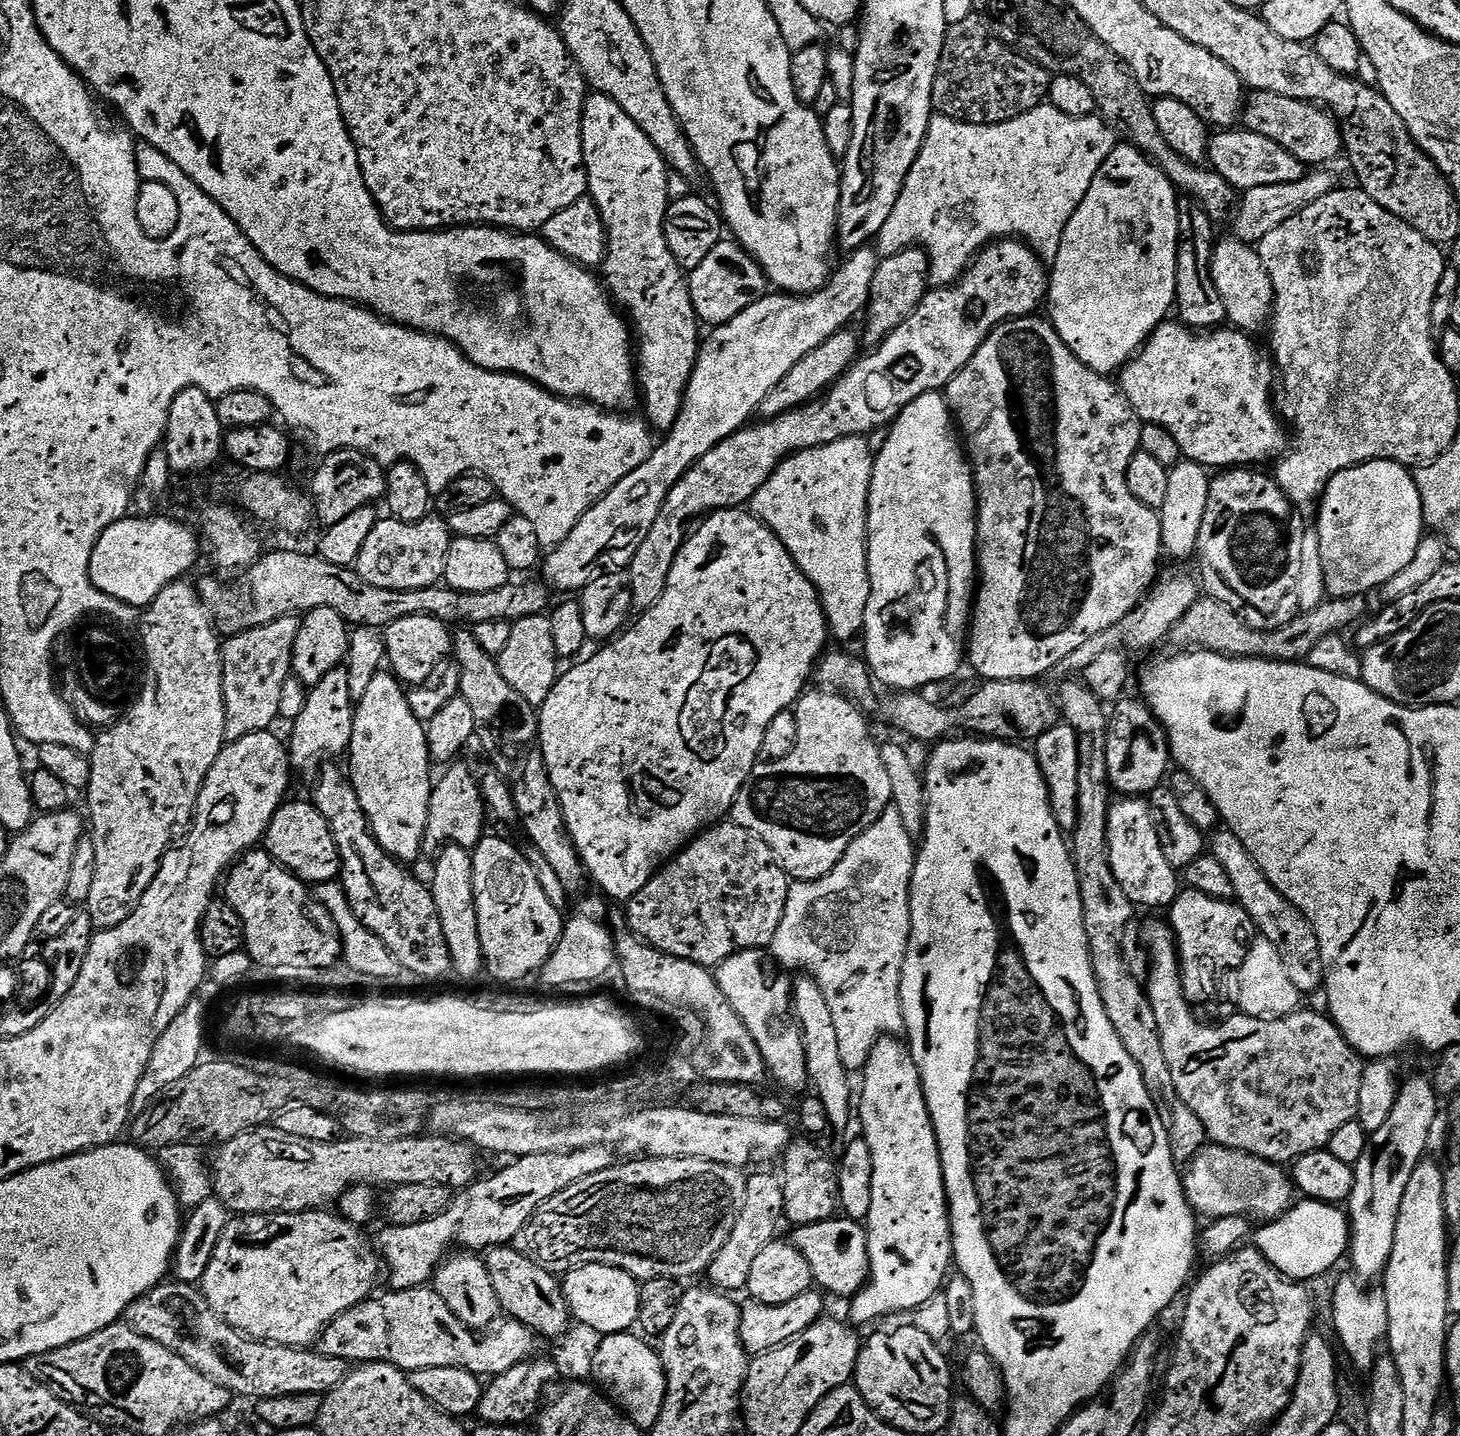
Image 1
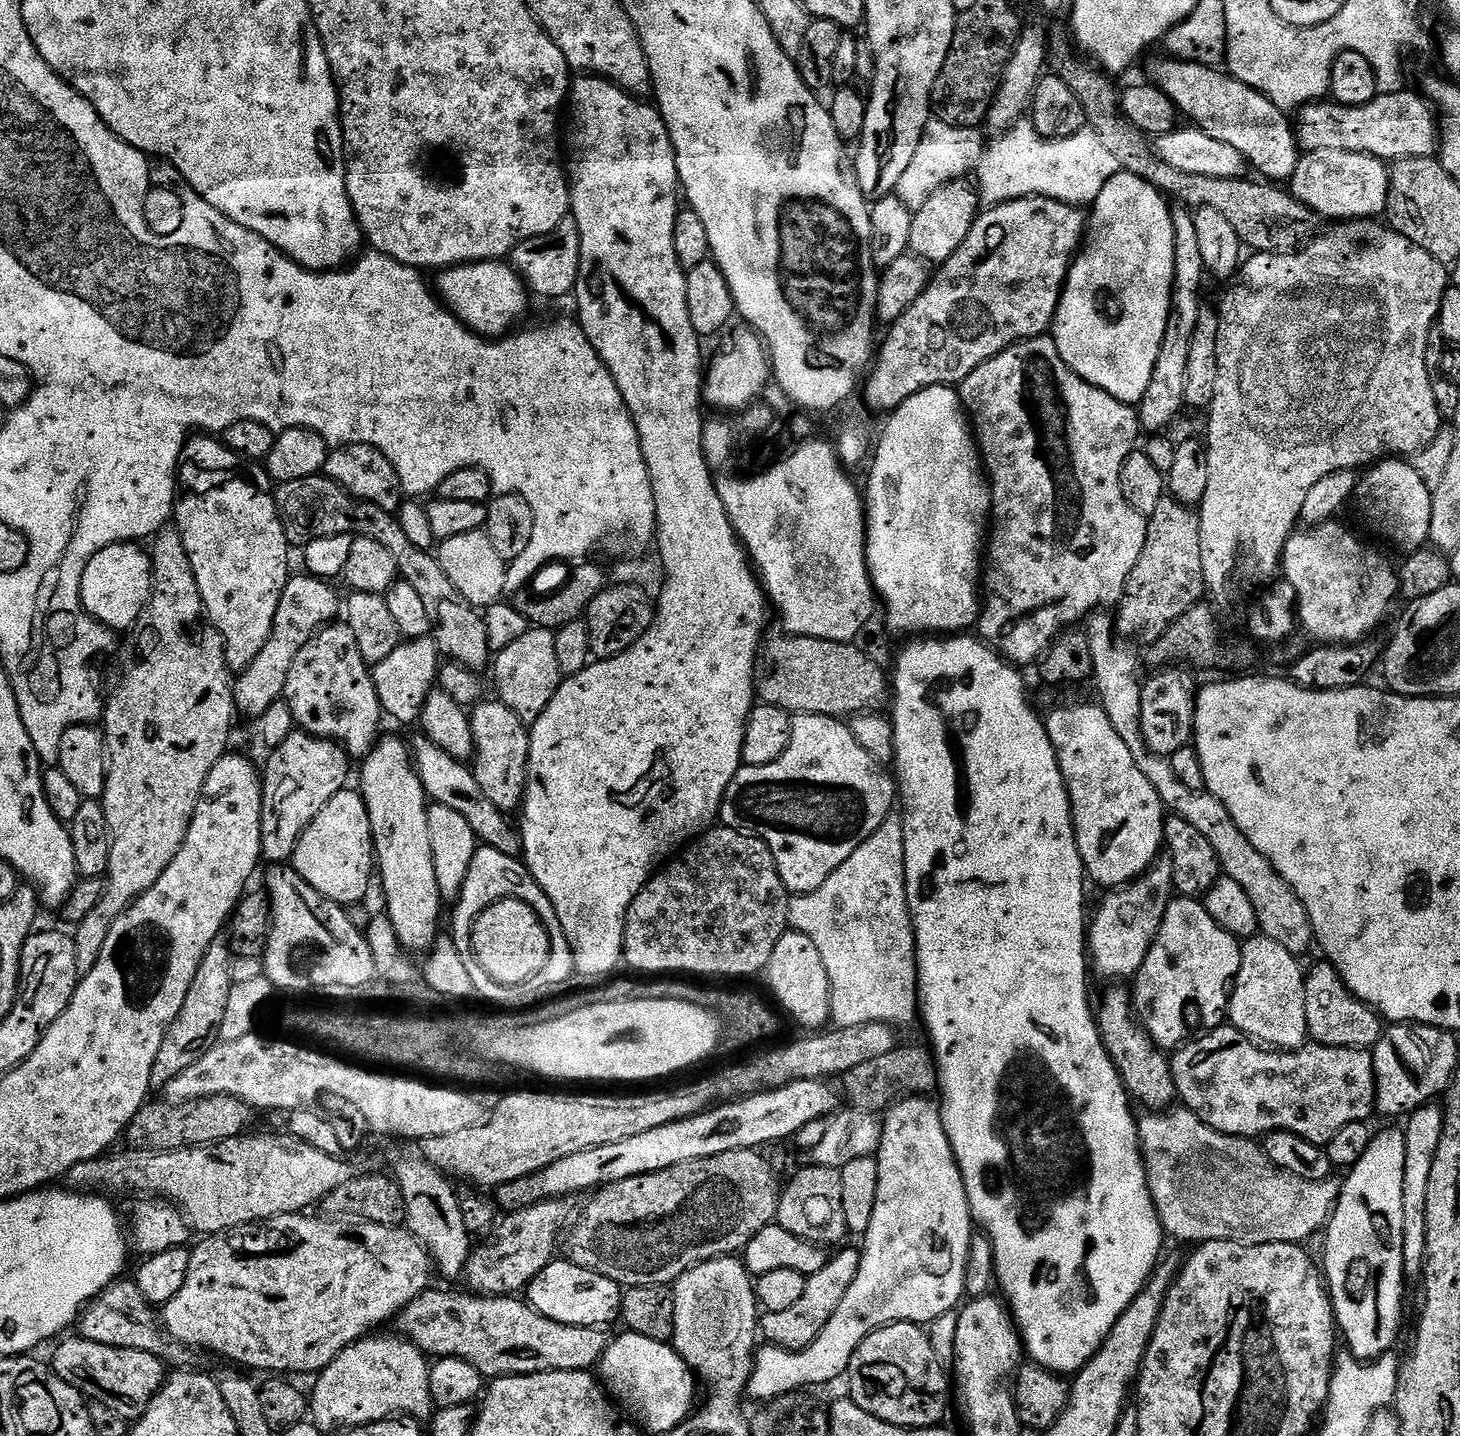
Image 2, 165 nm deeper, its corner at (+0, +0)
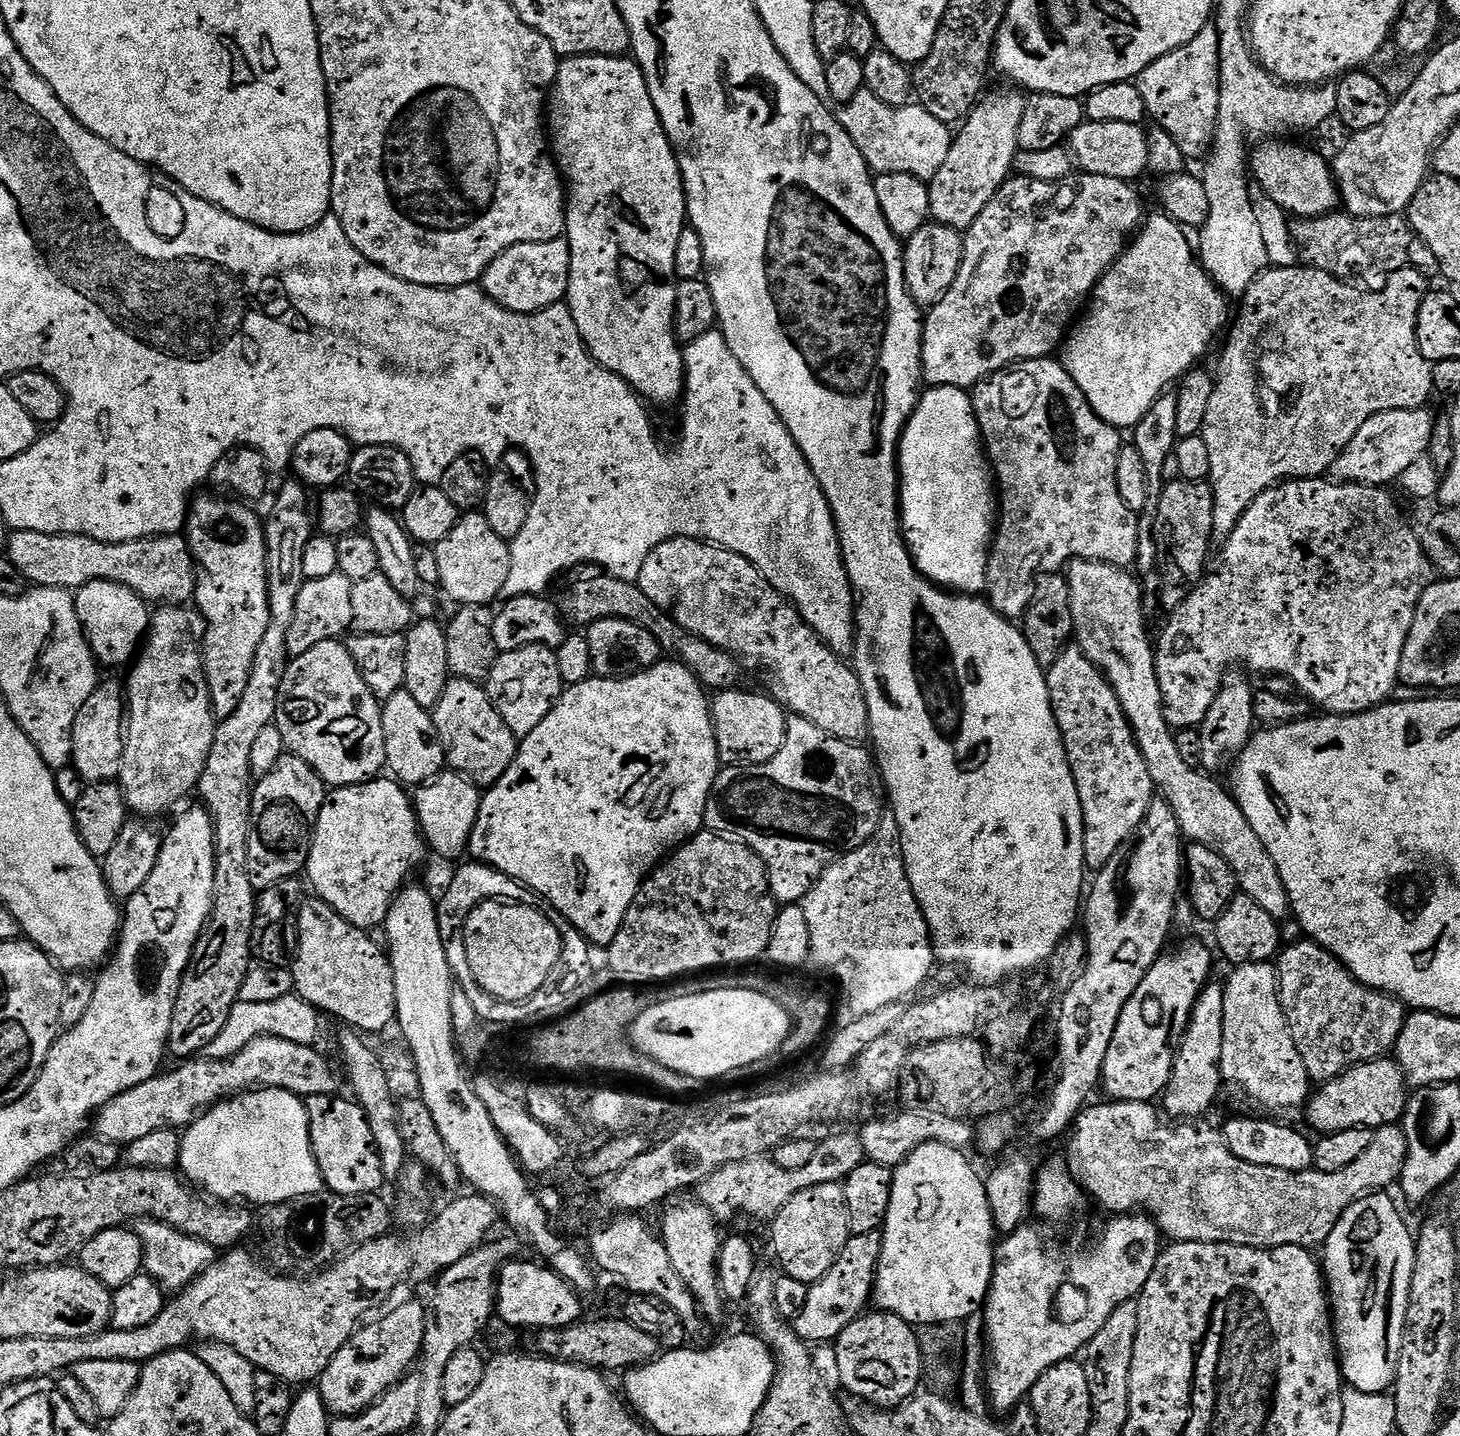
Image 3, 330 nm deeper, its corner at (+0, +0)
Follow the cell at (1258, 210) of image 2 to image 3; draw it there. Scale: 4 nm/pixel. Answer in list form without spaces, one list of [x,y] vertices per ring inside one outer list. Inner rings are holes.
[[[1333,210],[1329,212],[1327,216],[1301,216],[1293,219],[1290,224],[1290,229],[1292,231],[1292,244],[1296,247],[1296,255],[1301,265],[1310,268],[1317,268],[1326,274],[1337,276],[1339,280],[1343,280],[1345,282],[1351,281],[1353,279],[1351,276],[1357,276],[1357,278],[1361,280],[1359,283],[1368,290],[1375,290],[1377,288],[1381,288],[1382,286],[1386,286],[1388,276],[1390,274],[1394,274],[1398,270],[1409,267],[1411,261],[1408,259],[1412,256],[1412,240],[1414,244],[1414,233],[1410,225],[1408,225],[1407,219],[1400,214],[1394,216],[1354,216],[1344,210]]]

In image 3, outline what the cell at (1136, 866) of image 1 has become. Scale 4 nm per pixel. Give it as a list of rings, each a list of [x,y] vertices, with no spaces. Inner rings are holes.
[[[1069,646],[1046,672],[1048,693],[1052,703],[1052,713],[1060,728],[1060,736],[1064,739],[1064,749],[1068,755],[1068,765],[1074,774],[1074,782],[1078,790],[1078,798],[1082,802],[1084,815],[1084,863],[1089,869],[1105,868],[1114,858],[1119,848],[1131,840],[1140,823],[1146,818],[1148,808],[1154,799],[1154,789],[1150,770],[1146,770],[1146,762],[1138,750],[1136,740],[1132,736],[1132,728],[1124,717],[1118,698],[1110,686],[1110,682],[1100,672],[1100,668],[1090,658],[1086,658],[1079,646]]]

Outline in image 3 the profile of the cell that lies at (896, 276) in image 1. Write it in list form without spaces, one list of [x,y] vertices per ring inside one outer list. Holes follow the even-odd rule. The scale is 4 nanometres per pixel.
[[[1004,87],[1008,88],[1002,89],[1001,92],[989,91],[964,117],[958,128],[960,133],[958,131],[955,133],[952,145],[948,147],[946,162],[942,162],[938,174],[934,174],[934,178],[927,185],[930,216],[935,223],[957,230],[967,230],[976,221],[978,214],[986,210],[986,206],[992,201],[998,189],[1004,185],[1005,180],[1013,175],[1019,144],[1018,128],[1022,124],[1026,96],[1023,91],[1015,87]]]

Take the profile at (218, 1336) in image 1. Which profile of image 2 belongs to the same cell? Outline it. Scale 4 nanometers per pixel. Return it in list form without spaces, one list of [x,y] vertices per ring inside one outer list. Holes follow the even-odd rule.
[[[128,1278],[111,1284],[85,1307],[78,1321],[79,1339],[98,1342],[102,1346],[129,1348],[163,1357],[166,1332],[157,1309],[144,1300],[136,1284]]]

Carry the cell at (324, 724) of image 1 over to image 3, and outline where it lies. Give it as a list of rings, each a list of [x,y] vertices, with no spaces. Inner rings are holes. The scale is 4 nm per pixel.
[[[291,754],[280,756],[274,770],[255,781],[252,809],[248,815],[246,870],[256,890],[282,884],[305,871],[312,845],[312,830],[316,827],[325,799],[323,778],[302,762],[302,758]]]

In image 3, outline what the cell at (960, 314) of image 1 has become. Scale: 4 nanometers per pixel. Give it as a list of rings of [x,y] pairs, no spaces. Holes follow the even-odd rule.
[[[1019,174],[1013,175],[1005,180],[1004,185],[998,189],[992,201],[986,206],[986,210],[982,210],[982,214],[978,214],[976,221],[968,227],[966,235],[963,237],[964,253],[961,256],[961,266],[957,277],[954,278],[953,284],[949,289],[946,289],[937,303],[927,309],[926,315],[923,317],[924,337],[922,338],[920,371],[925,385],[934,388],[950,386],[968,390],[988,376],[993,376],[995,372],[1000,372],[1019,361],[1042,360],[1051,357],[1055,353],[1052,351],[1059,344],[1061,347],[1065,343],[1066,337],[1073,327],[1072,315],[1076,311],[1079,313],[1085,307],[1086,301],[1096,288],[1096,283],[1104,277],[1108,267],[1124,253],[1130,237],[1142,223],[1140,196],[1132,189],[1134,187],[1129,181],[1087,174],[1076,175],[1069,174],[1062,180],[1039,180]]]

